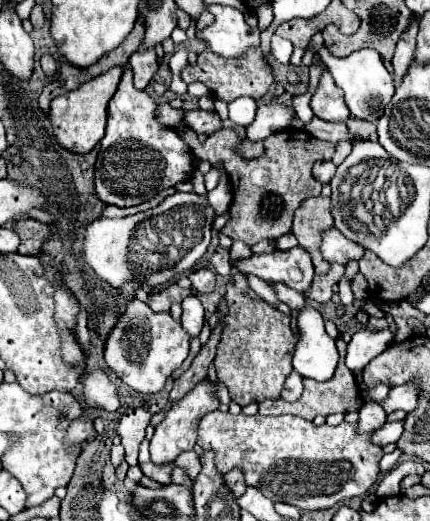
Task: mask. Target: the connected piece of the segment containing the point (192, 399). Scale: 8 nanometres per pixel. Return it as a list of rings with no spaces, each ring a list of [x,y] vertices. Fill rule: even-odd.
[[[208,380],[200,382],[190,394],[186,394],[182,400],[172,404],[166,418],[164,418],[164,422],[156,426],[156,432],[150,440],[150,460],[154,464],[172,464],[178,454],[182,454],[186,450],[192,450],[194,444],[196,444],[200,418],[204,414],[216,410],[216,408],[218,408],[218,400],[212,396],[212,386],[208,384]]]

